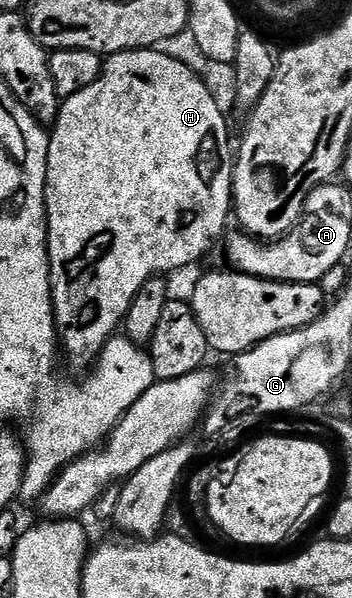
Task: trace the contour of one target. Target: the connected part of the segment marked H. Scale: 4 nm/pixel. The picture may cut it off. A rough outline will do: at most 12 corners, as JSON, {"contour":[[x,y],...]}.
{"contour":[[112,53],[47,142],[51,302],[90,366],[229,221],[227,117]]}

